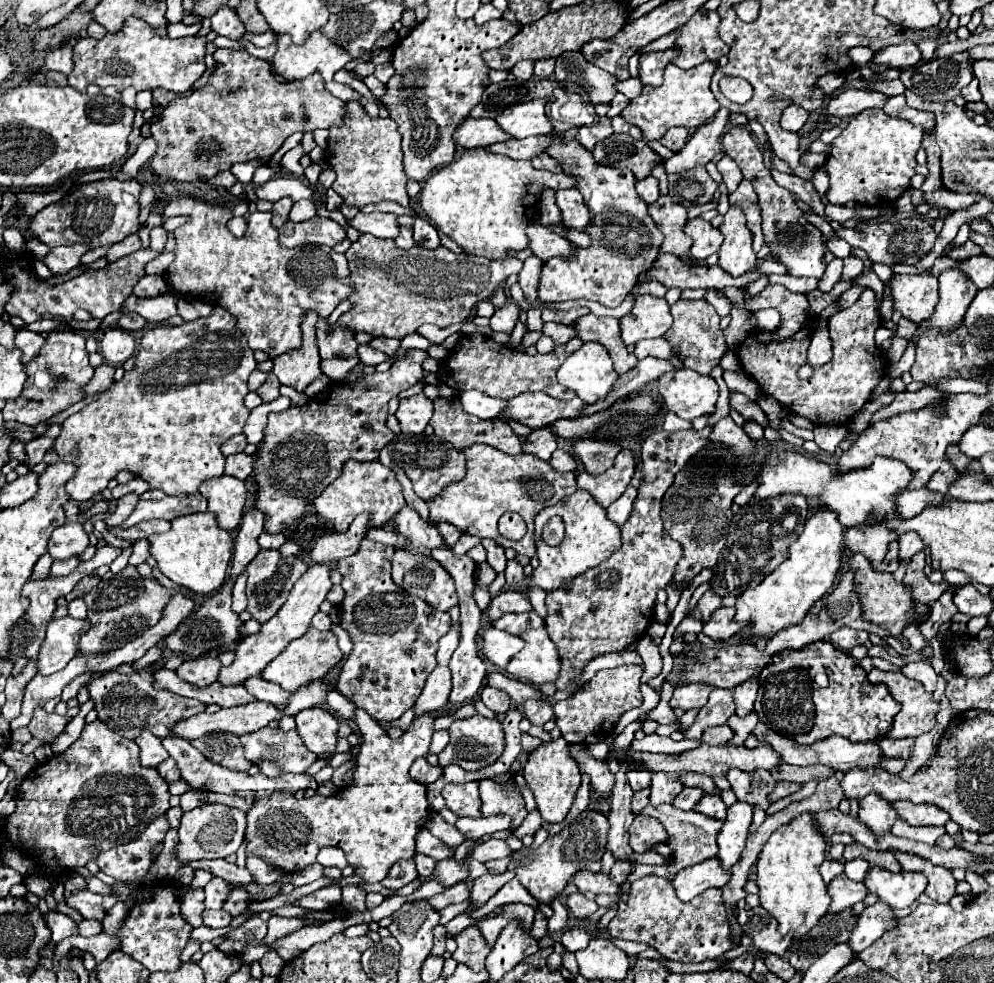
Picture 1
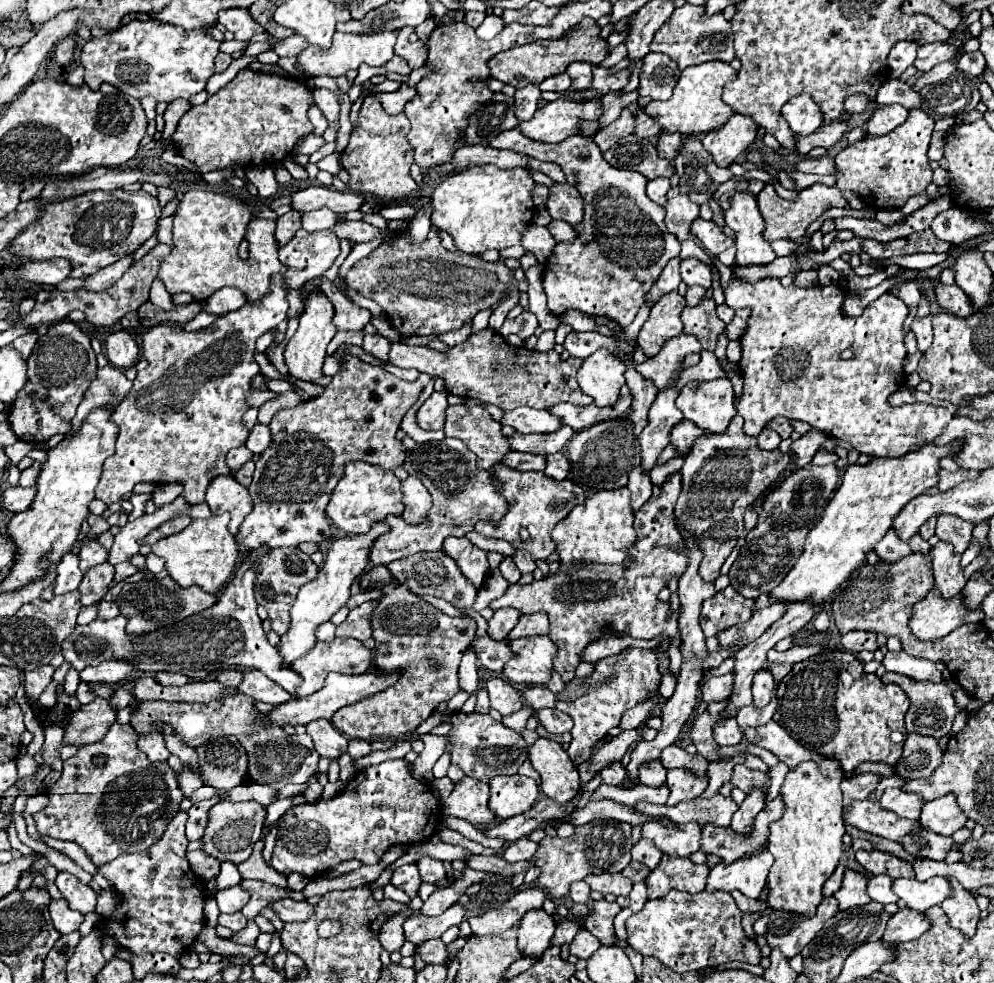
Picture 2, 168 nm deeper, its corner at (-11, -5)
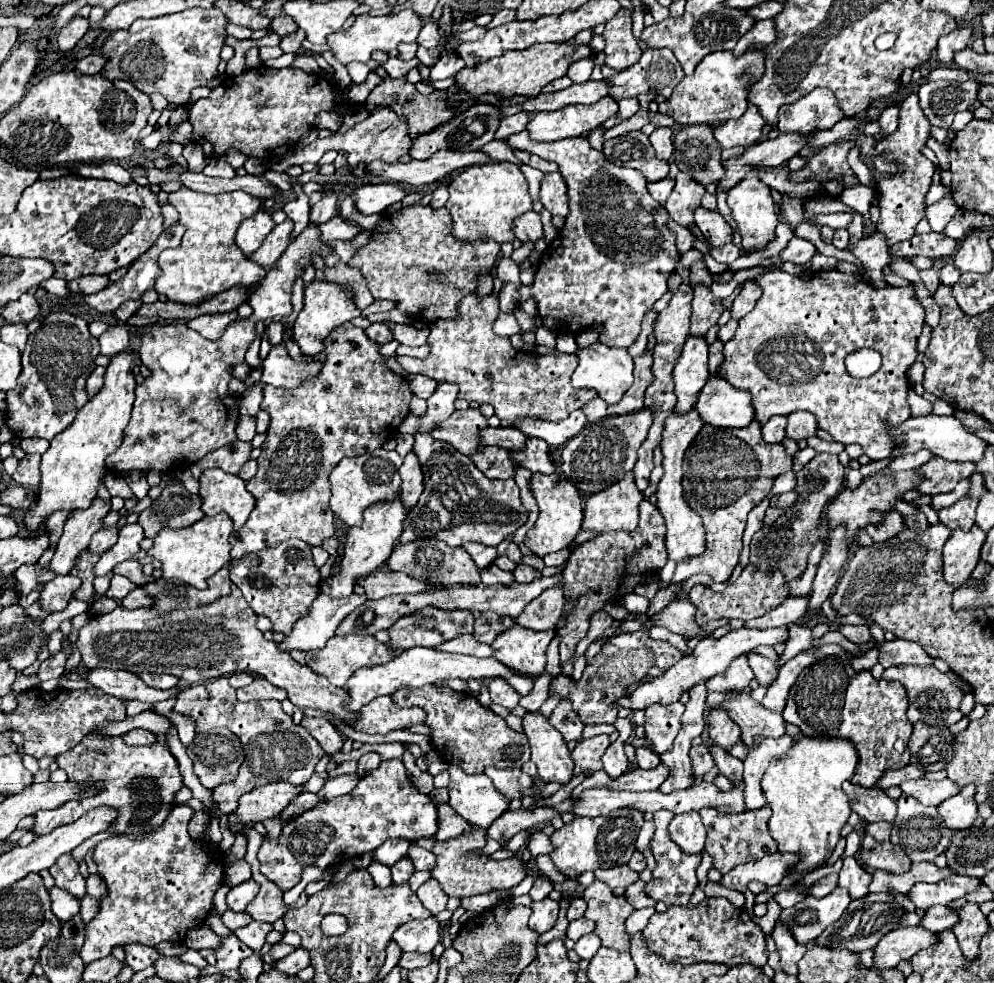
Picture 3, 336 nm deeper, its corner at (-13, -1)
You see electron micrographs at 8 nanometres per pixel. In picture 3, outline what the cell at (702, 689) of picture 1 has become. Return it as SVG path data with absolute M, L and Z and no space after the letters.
M747 656L735 658L723 674L709 678L707 688L711 692L731 692L731 690L747 690L753 680L753 670L747 662Z

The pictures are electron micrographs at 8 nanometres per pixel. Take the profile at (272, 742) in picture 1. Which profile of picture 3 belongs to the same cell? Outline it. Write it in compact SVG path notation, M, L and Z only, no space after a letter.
M227 678L207 680L203 684L197 684L193 688L183 690L177 696L177 712L187 714L195 720L197 732L209 732L211 728L225 726L229 728L243 744L245 748L245 762L239 768L239 776L231 784L221 784L213 790L213 798L219 802L219 810L223 814L237 808L237 798L245 792L251 792L255 786L261 786L261 780L273 782L281 778L279 774L283 770L291 770L295 766L311 766L311 772L315 764L325 754L323 748L319 748L317 740L303 728L293 724L291 716L287 716L277 700L253 700L253 702L239 702L235 698L235 688L229 684Z

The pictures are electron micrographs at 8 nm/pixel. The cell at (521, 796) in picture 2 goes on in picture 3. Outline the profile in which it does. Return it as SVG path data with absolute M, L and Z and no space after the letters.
M487 766L485 768L485 774L493 780L495 788L501 790L511 800L513 798L519 798L519 788L527 788L527 786L535 784L535 780L529 774L521 772L519 768L501 770L501 768L495 768L495 766Z

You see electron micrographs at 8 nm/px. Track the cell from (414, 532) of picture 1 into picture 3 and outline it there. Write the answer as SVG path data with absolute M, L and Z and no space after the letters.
M409 452L403 458L399 474L401 474L401 500L407 506L415 506L423 492L423 472L421 472L421 462L413 452Z

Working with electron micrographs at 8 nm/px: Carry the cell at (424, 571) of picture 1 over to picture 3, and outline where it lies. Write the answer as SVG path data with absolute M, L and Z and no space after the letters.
M419 538L407 544L397 544L393 548L393 554L387 560L387 566L393 572L405 572L411 578L427 580L431 584L441 582L443 586L451 586L451 584L475 584L475 582L479 584L481 582L479 568L471 560L471 556L463 548L449 548L437 538Z

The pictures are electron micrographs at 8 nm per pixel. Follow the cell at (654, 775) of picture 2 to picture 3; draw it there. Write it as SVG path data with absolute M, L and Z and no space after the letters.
M639 746L635 750L635 754L637 754L639 768L655 768L659 764L659 756L655 752L651 752L651 748L647 748L647 746Z

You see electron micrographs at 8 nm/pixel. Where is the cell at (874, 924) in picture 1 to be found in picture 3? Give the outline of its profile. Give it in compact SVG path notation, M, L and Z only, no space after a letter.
M933 906L925 912L921 926L931 932L943 932L943 930L951 930L957 922L959 916L953 910L949 910L947 906Z

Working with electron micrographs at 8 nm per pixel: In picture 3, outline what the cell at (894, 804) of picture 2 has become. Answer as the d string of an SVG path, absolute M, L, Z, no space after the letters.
M949 778L935 782L935 780L909 780L901 784L901 790L913 798L917 798L921 804L925 806L939 806L943 800L955 796L961 786L957 786L955 782L951 782Z

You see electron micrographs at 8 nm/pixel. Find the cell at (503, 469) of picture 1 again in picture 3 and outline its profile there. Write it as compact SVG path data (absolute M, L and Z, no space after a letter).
M533 474L531 480L531 490L533 496L537 500L539 506L539 518L535 522L535 526L527 532L525 544L529 546L529 550L535 556L545 556L549 552L557 552L563 548L569 548L569 544L575 540L575 536L581 530L581 522L583 522L583 504L581 504L581 496L577 492L577 488L565 480L561 474Z

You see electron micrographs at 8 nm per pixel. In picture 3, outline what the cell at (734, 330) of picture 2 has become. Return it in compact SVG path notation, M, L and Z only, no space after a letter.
M749 278L749 282L745 282L745 288L735 296L735 302L733 302L733 308L731 308L731 316L735 320L739 320L747 312L751 312L751 308L757 304L757 300L761 296L761 288L753 280L755 278Z

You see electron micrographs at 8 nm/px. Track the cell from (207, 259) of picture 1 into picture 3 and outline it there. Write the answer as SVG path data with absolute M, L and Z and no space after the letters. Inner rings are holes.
M183 186L181 190L169 194L169 202L177 208L181 216L179 222L185 224L187 232L177 248L165 250L159 256L161 276L157 278L155 290L161 296L167 296L171 302L191 304L203 298L211 298L223 290L229 290L235 284L249 286L265 278L265 270L259 268L257 264L251 264L251 260L243 256L243 252L255 252L263 244L271 228L275 226L271 220L271 214L265 210L259 210L261 208L259 198L253 198L245 192L211 196L211 194L201 194ZM235 228L239 228L237 236L235 236ZM237 246L241 248L241 252Z

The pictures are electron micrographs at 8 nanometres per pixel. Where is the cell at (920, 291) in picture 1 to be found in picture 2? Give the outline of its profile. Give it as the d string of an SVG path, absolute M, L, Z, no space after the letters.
M937 284L933 292L935 292L935 302L939 304L939 308L949 310L949 314L959 316L959 318L967 318L969 312L973 312L969 300L965 300L965 294L955 284L953 286Z

